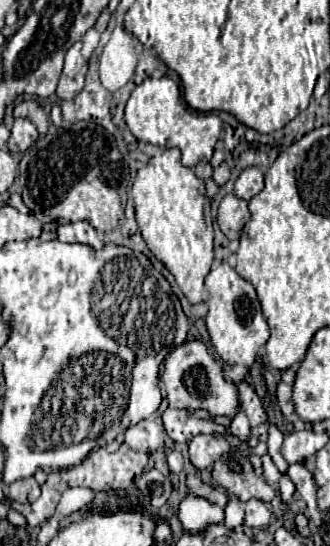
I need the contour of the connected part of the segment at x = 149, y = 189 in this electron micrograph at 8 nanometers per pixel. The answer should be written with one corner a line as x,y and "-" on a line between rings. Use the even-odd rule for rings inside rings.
179,148
163,150
137,172
129,201
133,202
141,236
155,258
175,276
175,282
191,304
205,302
209,294
203,280
213,264
211,200
205,194
205,182
199,180
191,168
181,164

